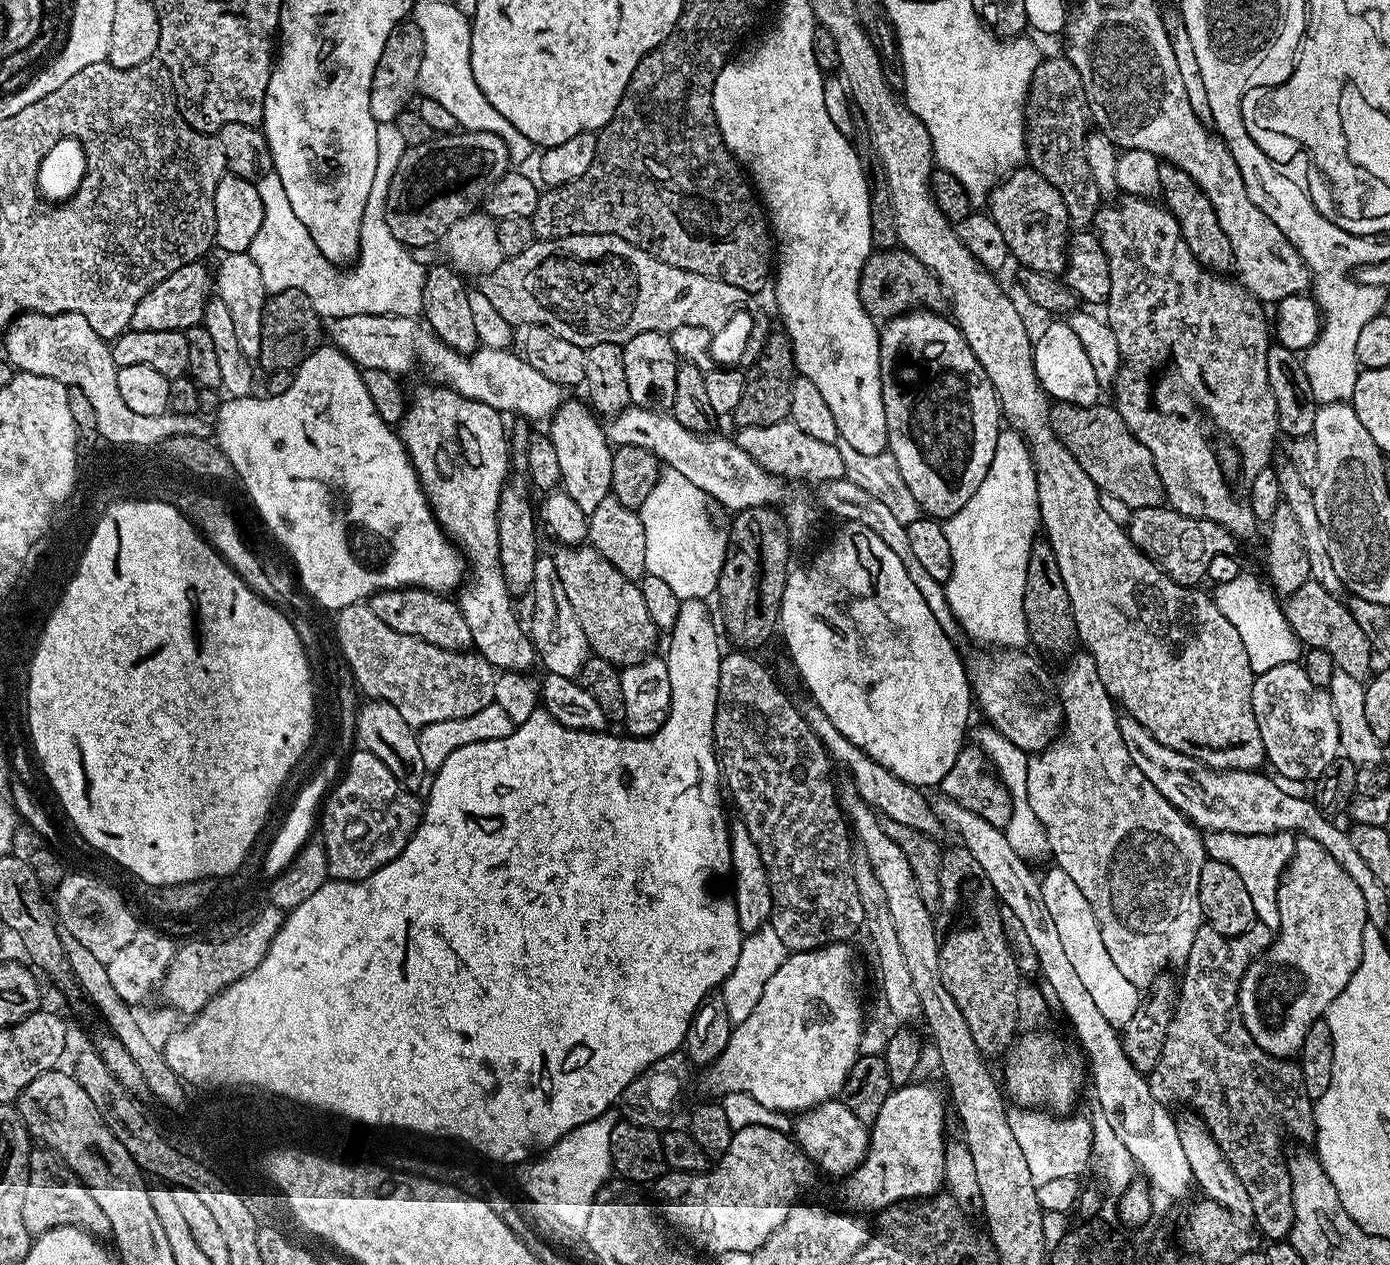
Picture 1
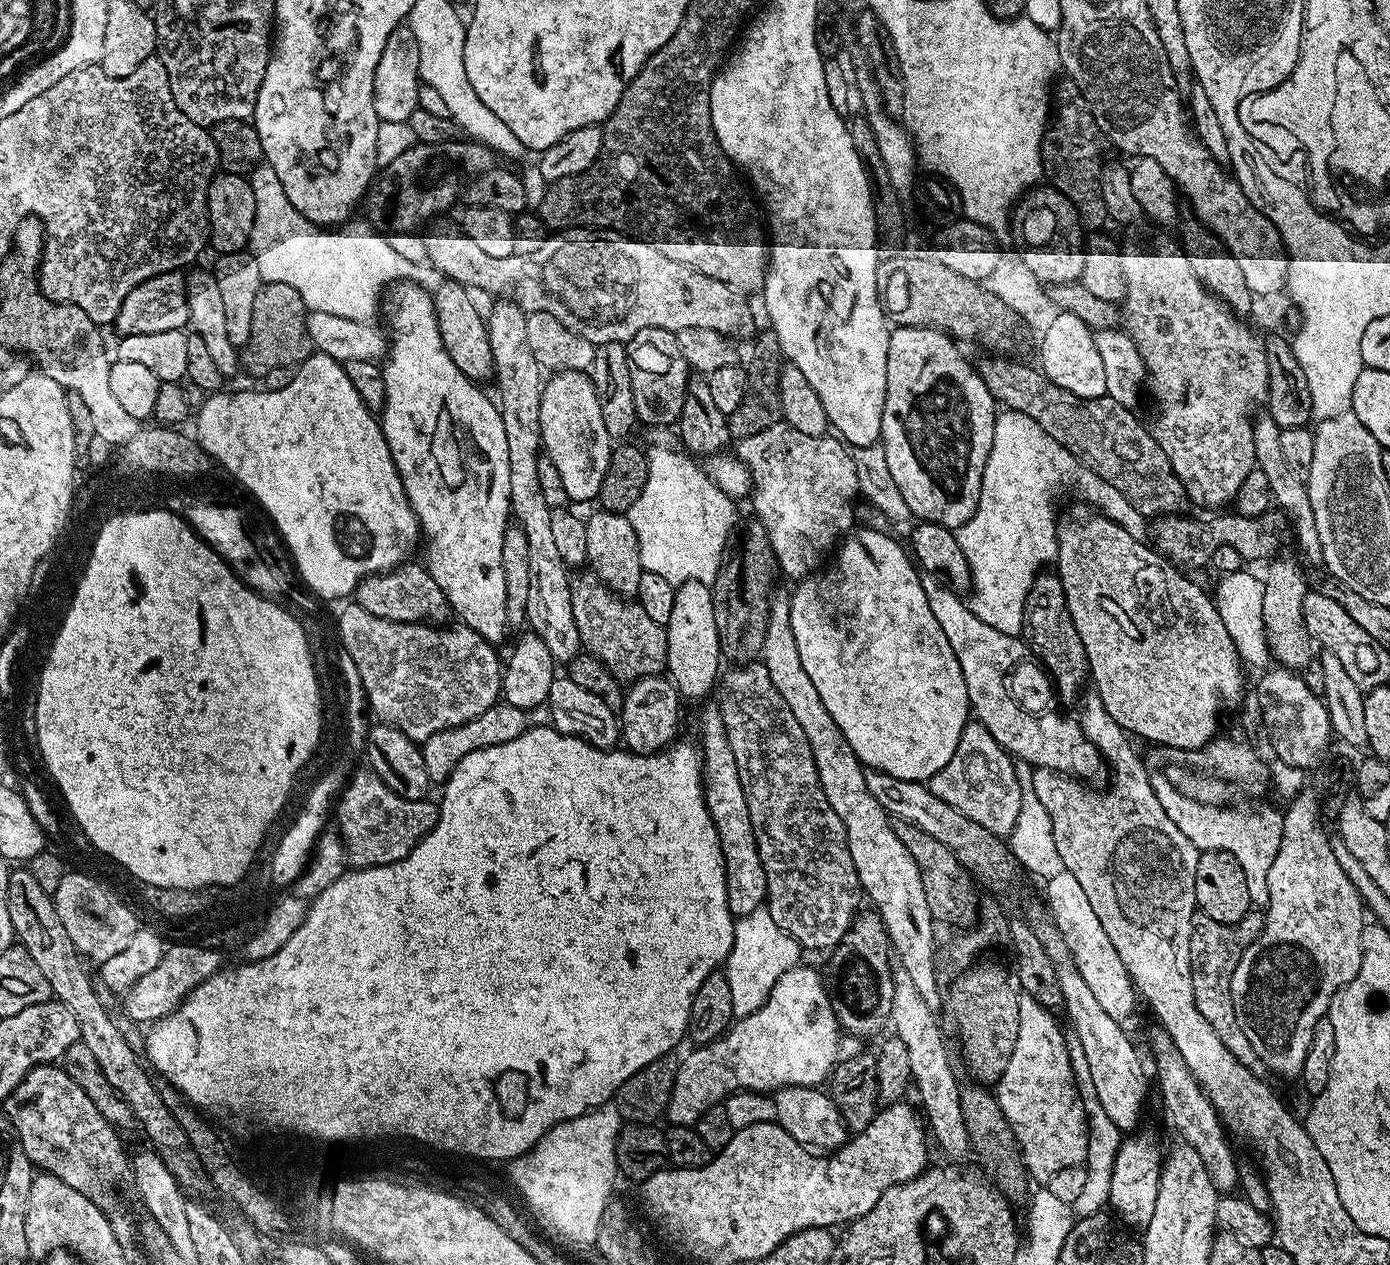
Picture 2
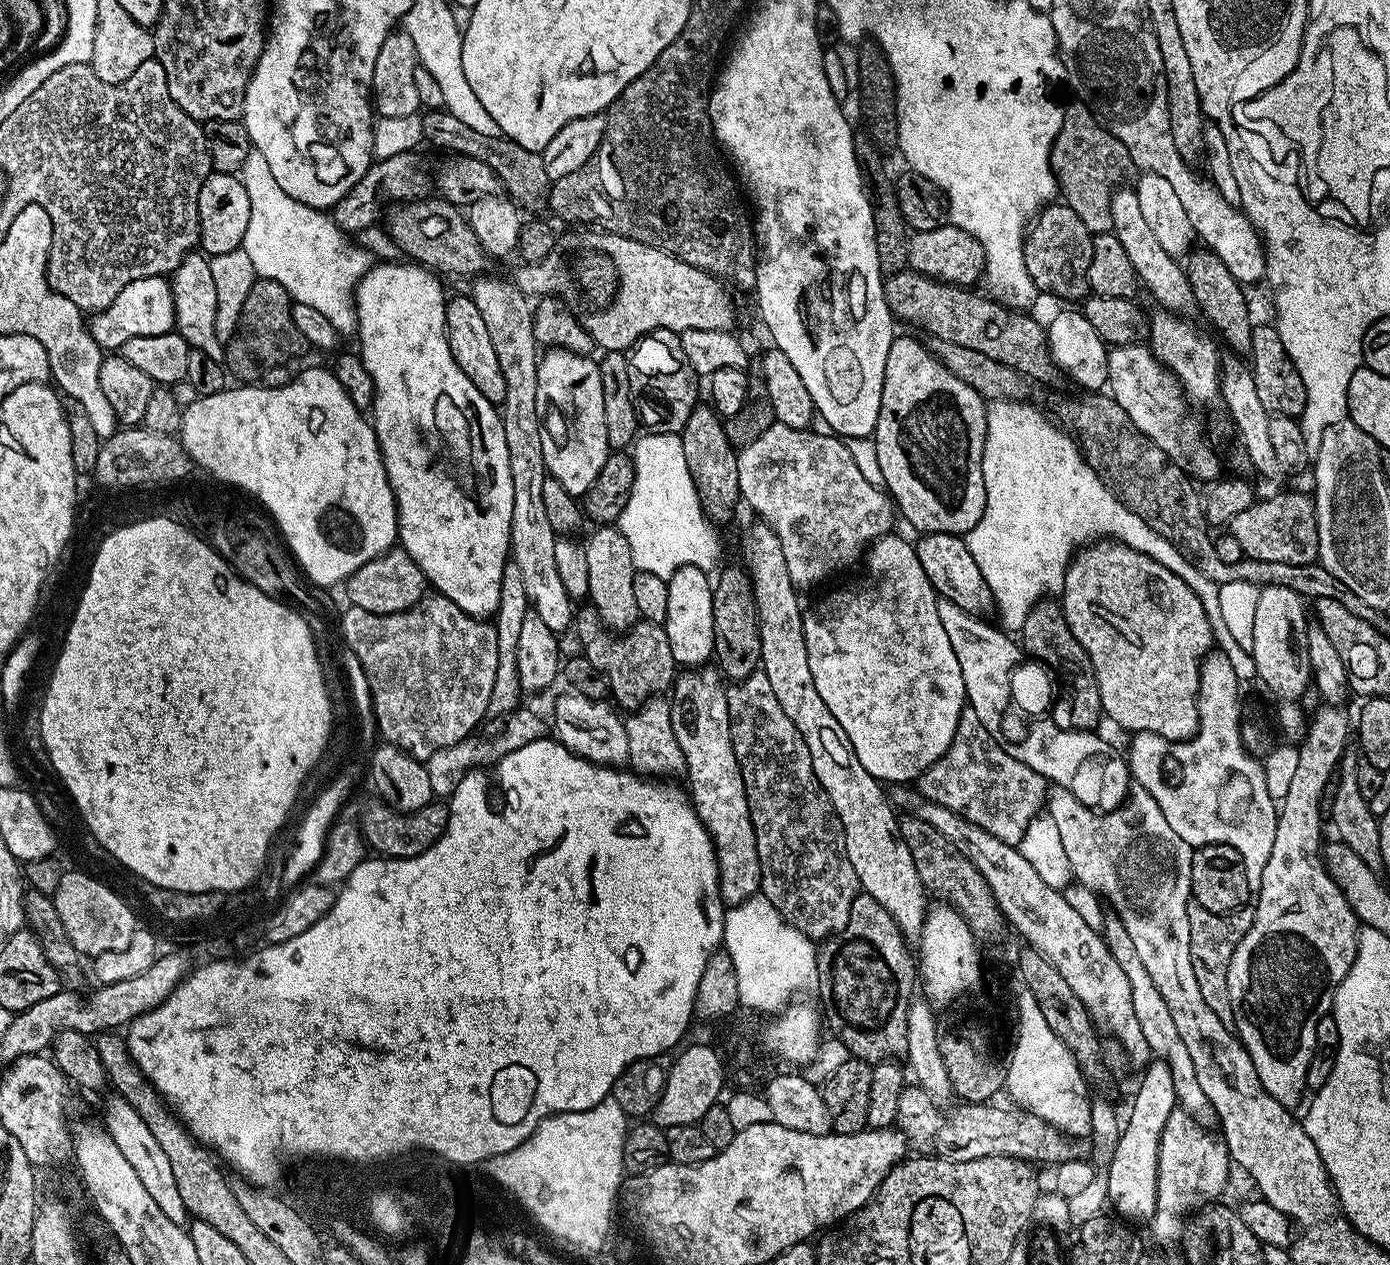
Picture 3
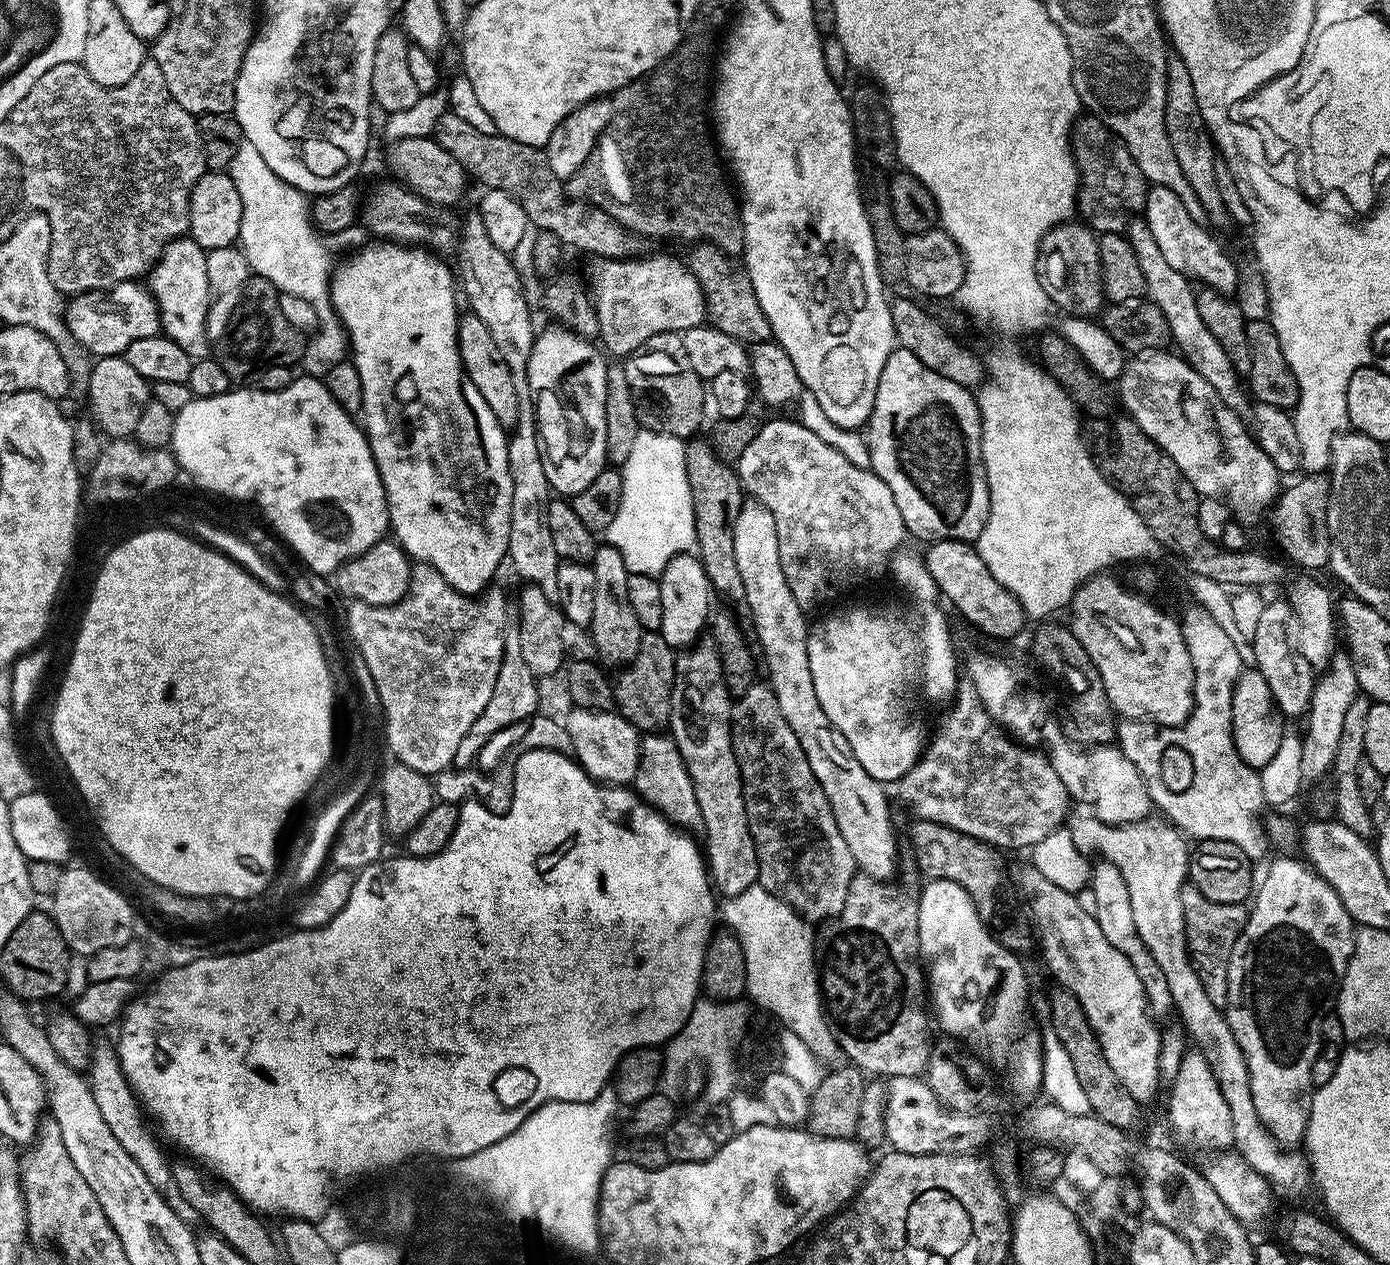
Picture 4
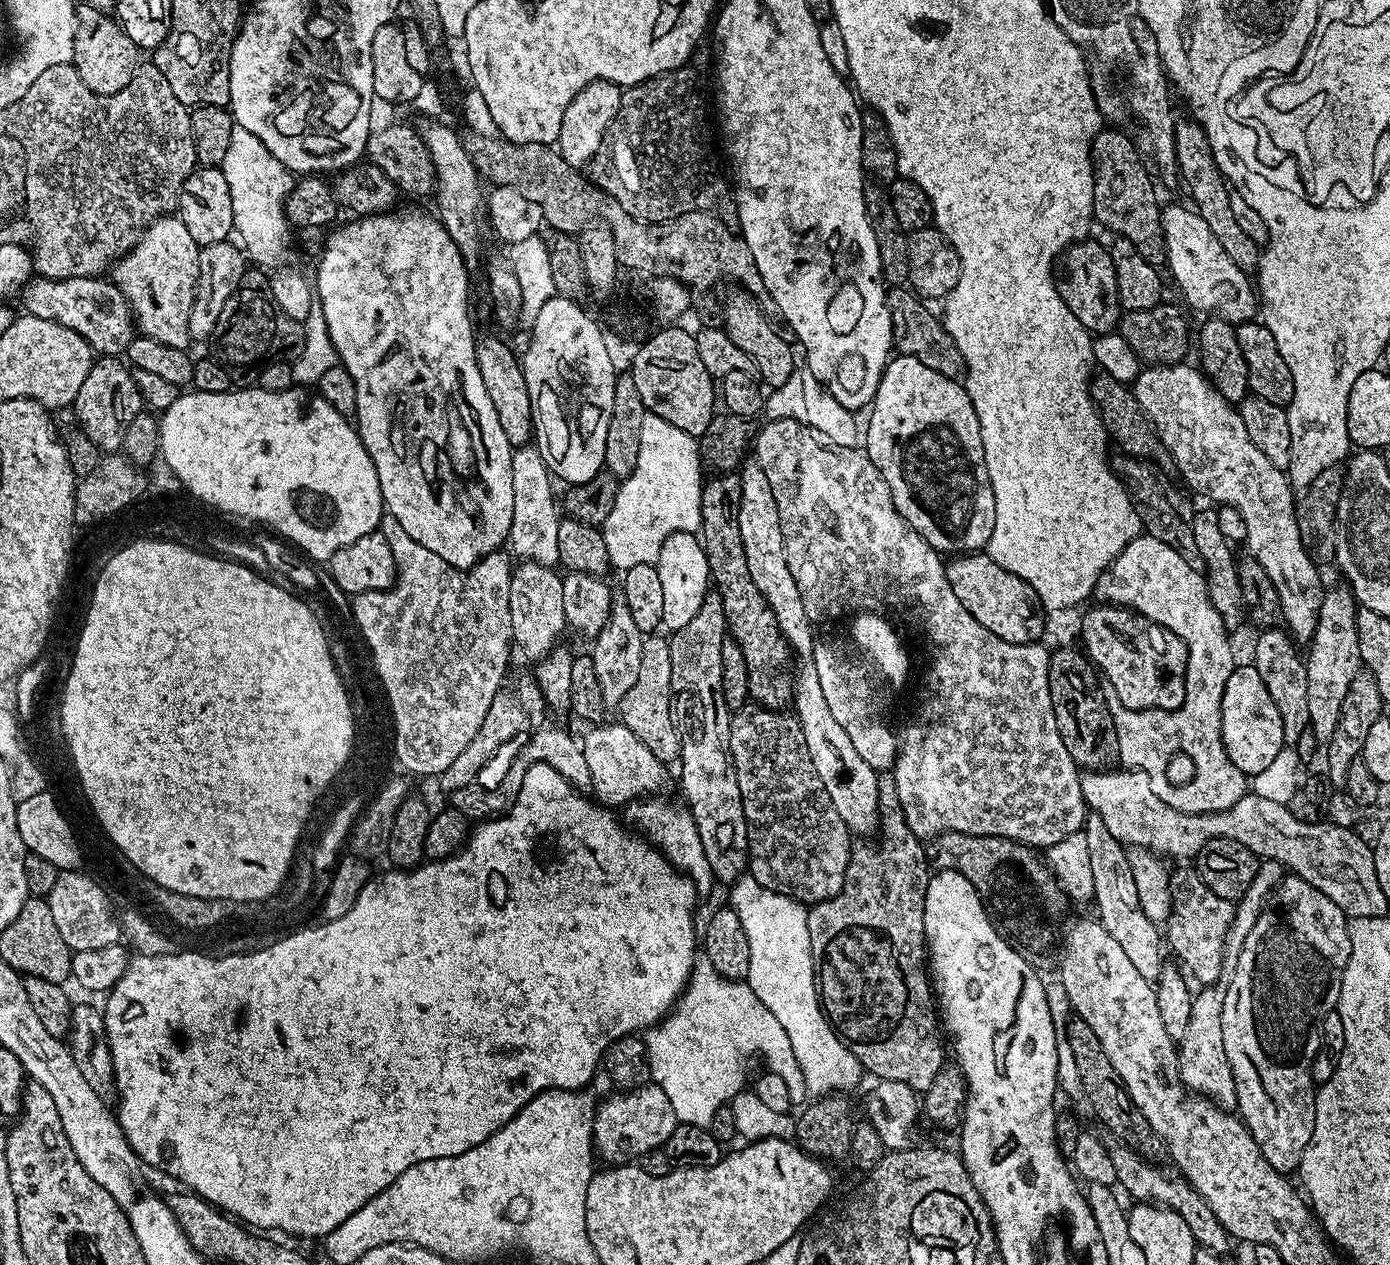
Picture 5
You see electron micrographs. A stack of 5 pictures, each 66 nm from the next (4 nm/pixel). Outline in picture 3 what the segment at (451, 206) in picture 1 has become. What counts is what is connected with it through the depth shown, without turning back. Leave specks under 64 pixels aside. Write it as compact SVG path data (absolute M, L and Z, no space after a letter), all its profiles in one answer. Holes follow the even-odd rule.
M409 150L402 154L394 154L385 160L376 160L368 167L366 174L358 178L356 185L336 203L335 208L331 209L331 219L335 220L345 234L357 234L366 227L375 225L385 209L389 207L387 204L391 200L415 202L431 197L434 192L434 176L430 168L428 172L420 154L419 151ZM380 211L382 211L381 216Z

